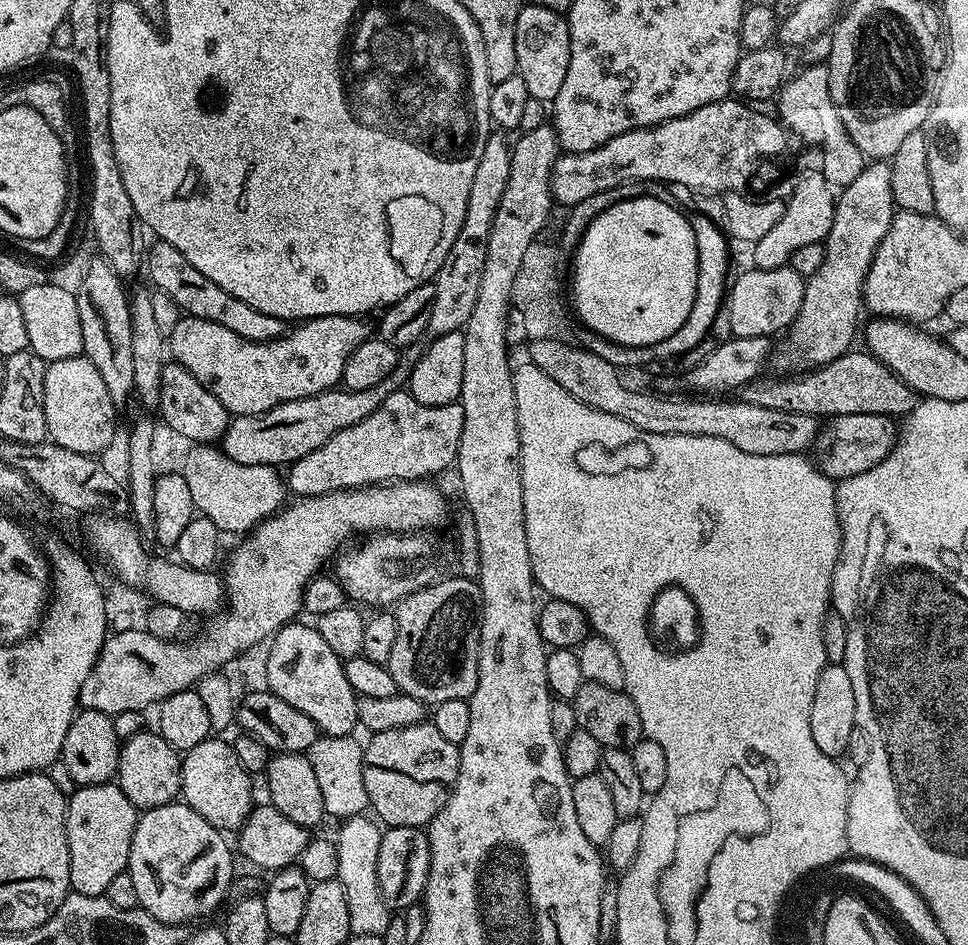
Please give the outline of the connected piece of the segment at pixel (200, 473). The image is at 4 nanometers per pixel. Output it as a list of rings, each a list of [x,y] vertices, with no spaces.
[[[206,444],[192,446],[184,460],[183,474],[186,486],[190,486],[192,507],[200,516],[214,522],[221,533],[248,534],[262,520],[279,512],[286,500],[286,480],[270,464],[246,466],[234,462],[222,450]]]

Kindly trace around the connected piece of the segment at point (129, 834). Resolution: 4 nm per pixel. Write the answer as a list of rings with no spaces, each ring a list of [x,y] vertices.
[[[119,783],[86,784],[75,789],[76,793],[67,797],[68,813],[66,814],[66,838],[70,850],[71,891],[87,896],[105,895],[110,881],[116,875],[125,872],[130,858],[130,842],[134,838],[138,809],[132,805],[130,798],[120,789]]]

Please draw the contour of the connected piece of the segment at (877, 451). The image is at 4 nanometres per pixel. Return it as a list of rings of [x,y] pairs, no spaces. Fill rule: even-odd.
[[[846,414],[829,419],[819,429],[814,443],[815,463],[834,482],[849,480],[882,462],[898,439],[898,424],[893,417],[878,414]]]

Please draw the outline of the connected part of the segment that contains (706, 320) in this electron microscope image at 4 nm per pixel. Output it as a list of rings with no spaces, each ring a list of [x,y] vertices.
[[[693,215],[691,217],[694,230],[694,246],[698,246],[698,290],[694,294],[694,306],[690,306],[690,318],[666,338],[668,344],[692,344],[696,349],[701,347],[704,339],[709,337],[714,320],[722,313],[726,304],[726,295],[730,275],[730,252],[728,250],[729,239],[725,229],[716,225],[710,218]]]

